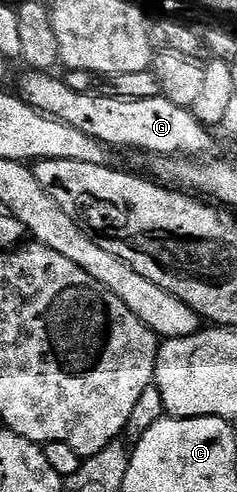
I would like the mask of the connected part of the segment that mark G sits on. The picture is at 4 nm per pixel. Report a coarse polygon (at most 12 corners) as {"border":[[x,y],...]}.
{"border":[[28,70],[18,94],[108,149],[203,157],[212,132],[163,94],[77,93]]}

